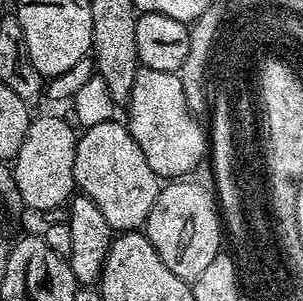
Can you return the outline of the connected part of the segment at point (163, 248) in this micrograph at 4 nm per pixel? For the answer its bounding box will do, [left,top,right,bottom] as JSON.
[142,182,222,281]

